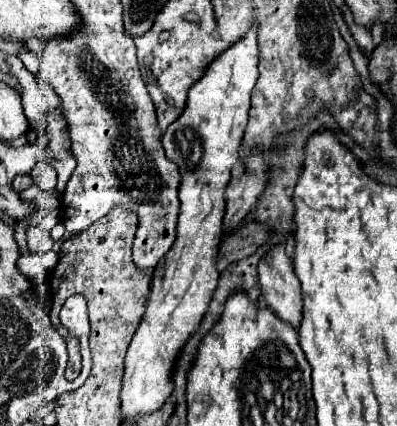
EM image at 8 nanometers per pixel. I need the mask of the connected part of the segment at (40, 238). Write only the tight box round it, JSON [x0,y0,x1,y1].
[26,227,54,253]

